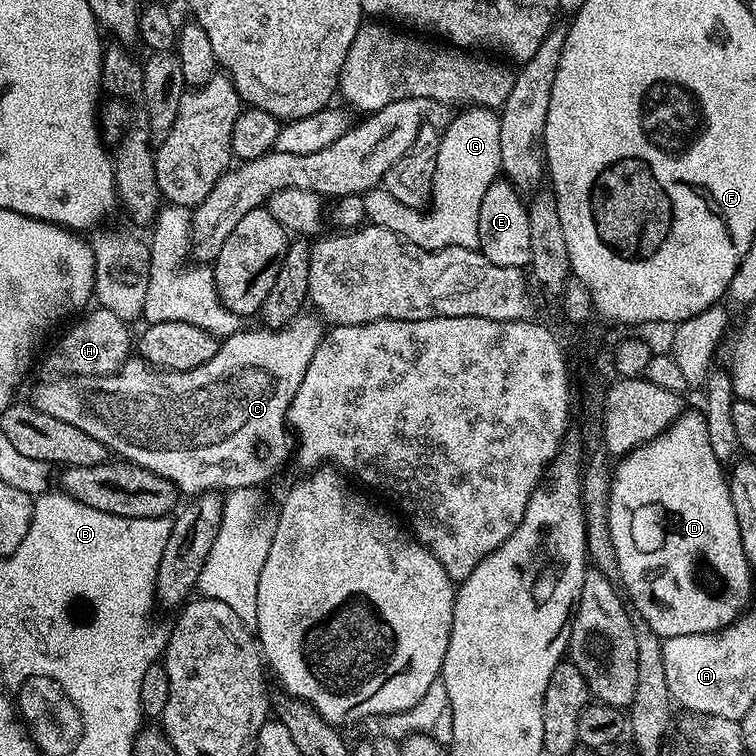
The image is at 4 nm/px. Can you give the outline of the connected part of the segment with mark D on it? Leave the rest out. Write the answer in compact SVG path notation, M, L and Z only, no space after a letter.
M685 411L684 415L677 418L658 438L646 442L641 448L636 448L623 457L617 463L620 465L615 465L614 471L611 473L609 530L610 538L613 539L614 552L617 554L618 580L620 578L619 583L634 612L644 618L649 623L650 630L656 632L661 638L719 632L721 628L728 627L729 624L733 624L740 616L743 616L753 603L752 576L754 576L754 569L746 562L746 550L742 550L742 534L738 530L738 518L734 516L734 502L730 502L726 468L725 465L718 462L718 458L714 458L714 450L710 450L710 438L706 434L706 422L703 415L699 411L696 412Z

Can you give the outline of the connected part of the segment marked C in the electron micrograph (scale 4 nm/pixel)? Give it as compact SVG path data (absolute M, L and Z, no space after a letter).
M304 310L290 323L285 324L283 328L263 331L248 332L248 330L241 330L233 336L224 338L218 354L214 354L214 358L210 358L210 362L202 362L202 366L198 366L194 370L169 372L163 368L157 368L149 364L146 360L129 358L125 360L121 368L116 372L110 373L109 376L60 376L59 378L52 378L52 381L45 388L37 390L34 407L38 411L50 414L54 418L62 418L62 422L70 422L70 426L78 426L78 430L86 430L86 434L90 434L90 438L98 438L98 442L106 445L109 453L127 460L130 464L137 464L154 474L158 474L162 478L166 478L181 493L192 492L188 494L199 494L213 490L262 486L264 485L262 483L269 478L272 468L260 457L260 452L256 447L267 436L272 436L275 432L282 430L285 431L288 407L294 398L294 394L298 394L298 386L302 386L302 378L306 374L306 366L310 366L310 358L314 358L314 350L318 350L318 346L322 342L326 331L326 324L319 315Z

